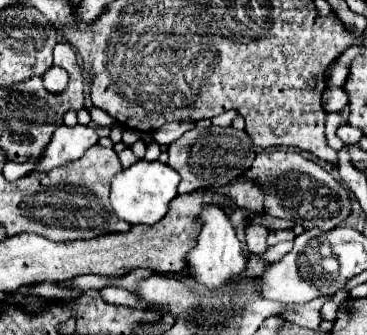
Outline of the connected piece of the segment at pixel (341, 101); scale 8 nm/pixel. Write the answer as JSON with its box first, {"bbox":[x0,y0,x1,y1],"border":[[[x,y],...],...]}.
{"bbox":[323,86,349,112],"border":[[[335,86],[325,88],[325,92],[323,92],[325,112],[341,112],[347,106],[347,102],[349,102],[349,98],[343,88],[335,88]]]}

